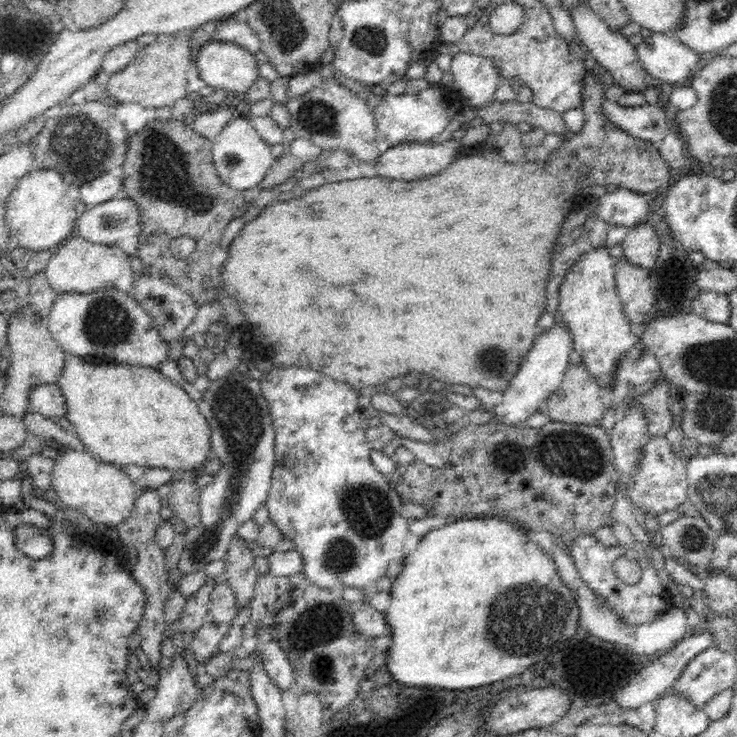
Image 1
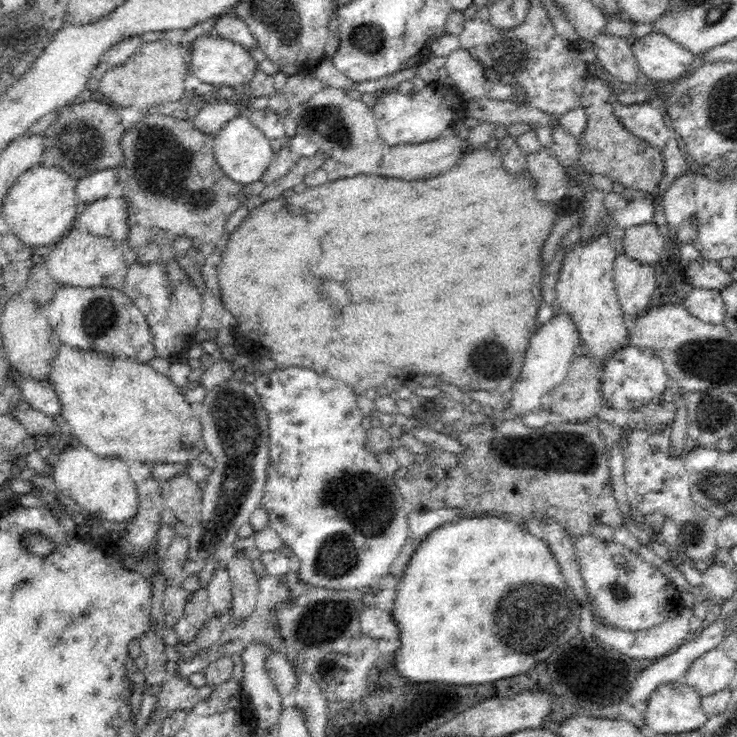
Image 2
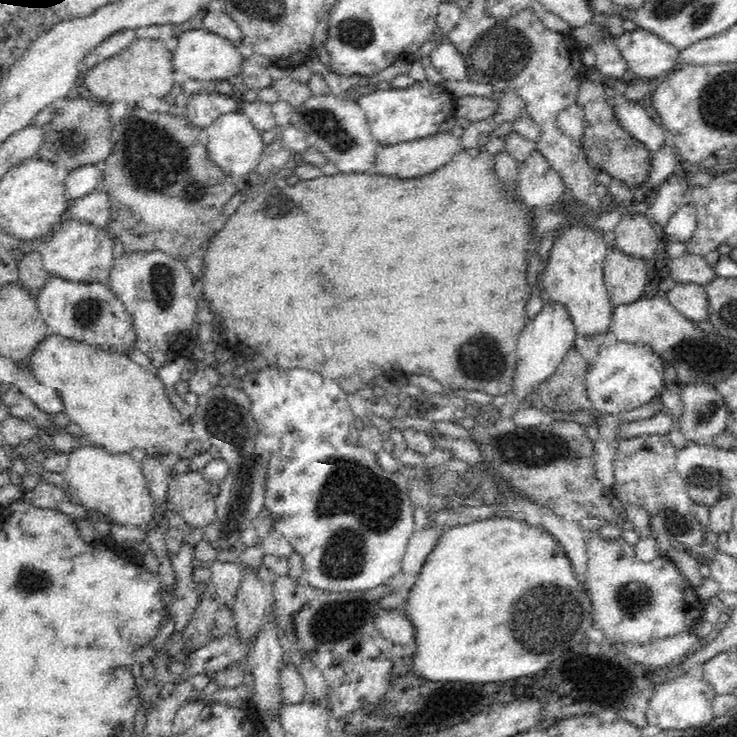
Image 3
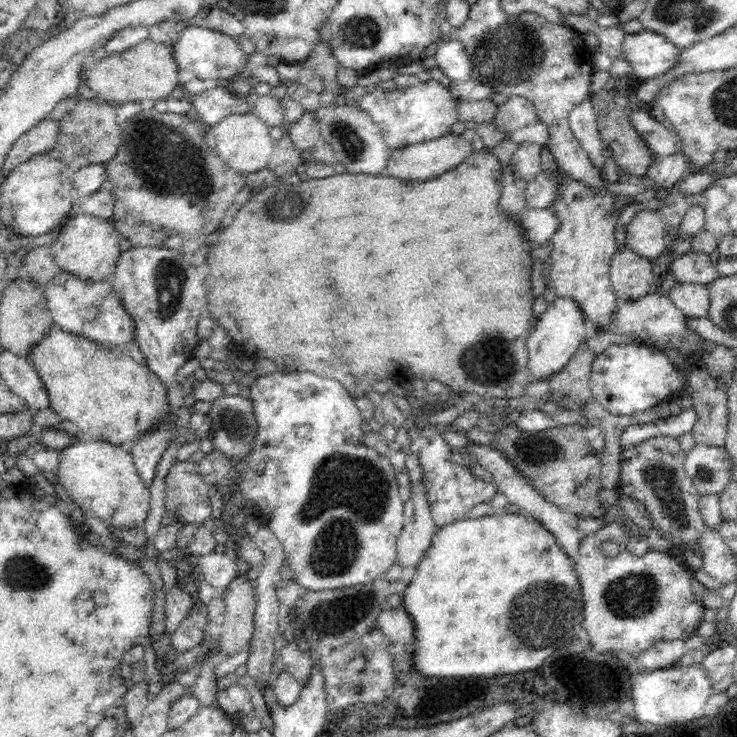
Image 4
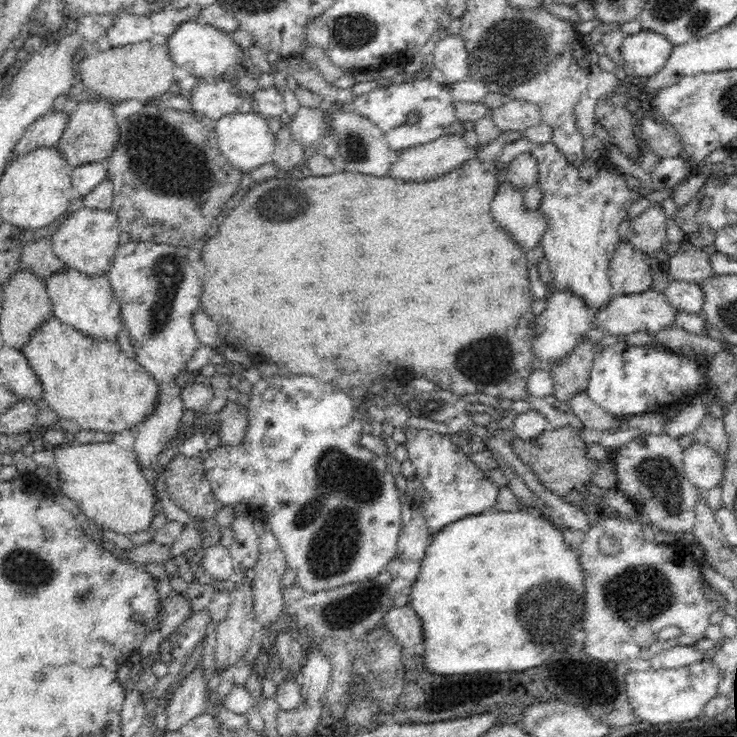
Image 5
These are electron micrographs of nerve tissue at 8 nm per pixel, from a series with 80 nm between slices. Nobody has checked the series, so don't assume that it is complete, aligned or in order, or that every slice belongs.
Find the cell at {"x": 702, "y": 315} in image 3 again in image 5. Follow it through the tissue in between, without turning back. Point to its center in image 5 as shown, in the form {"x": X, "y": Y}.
{"x": 686, "y": 297}

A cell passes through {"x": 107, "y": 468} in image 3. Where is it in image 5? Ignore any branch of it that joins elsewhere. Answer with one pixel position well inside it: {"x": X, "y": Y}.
{"x": 106, "y": 482}

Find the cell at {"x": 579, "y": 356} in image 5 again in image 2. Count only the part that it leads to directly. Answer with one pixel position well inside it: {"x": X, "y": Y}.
{"x": 579, "y": 398}

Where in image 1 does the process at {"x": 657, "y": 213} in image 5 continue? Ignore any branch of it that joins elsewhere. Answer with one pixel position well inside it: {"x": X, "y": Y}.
{"x": 641, "y": 245}

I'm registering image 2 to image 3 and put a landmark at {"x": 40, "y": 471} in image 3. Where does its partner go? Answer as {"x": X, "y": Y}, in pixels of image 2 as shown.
{"x": 32, "y": 469}

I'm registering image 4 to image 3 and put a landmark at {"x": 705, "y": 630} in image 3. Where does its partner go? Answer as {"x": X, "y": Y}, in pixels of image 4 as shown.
{"x": 697, "y": 628}

